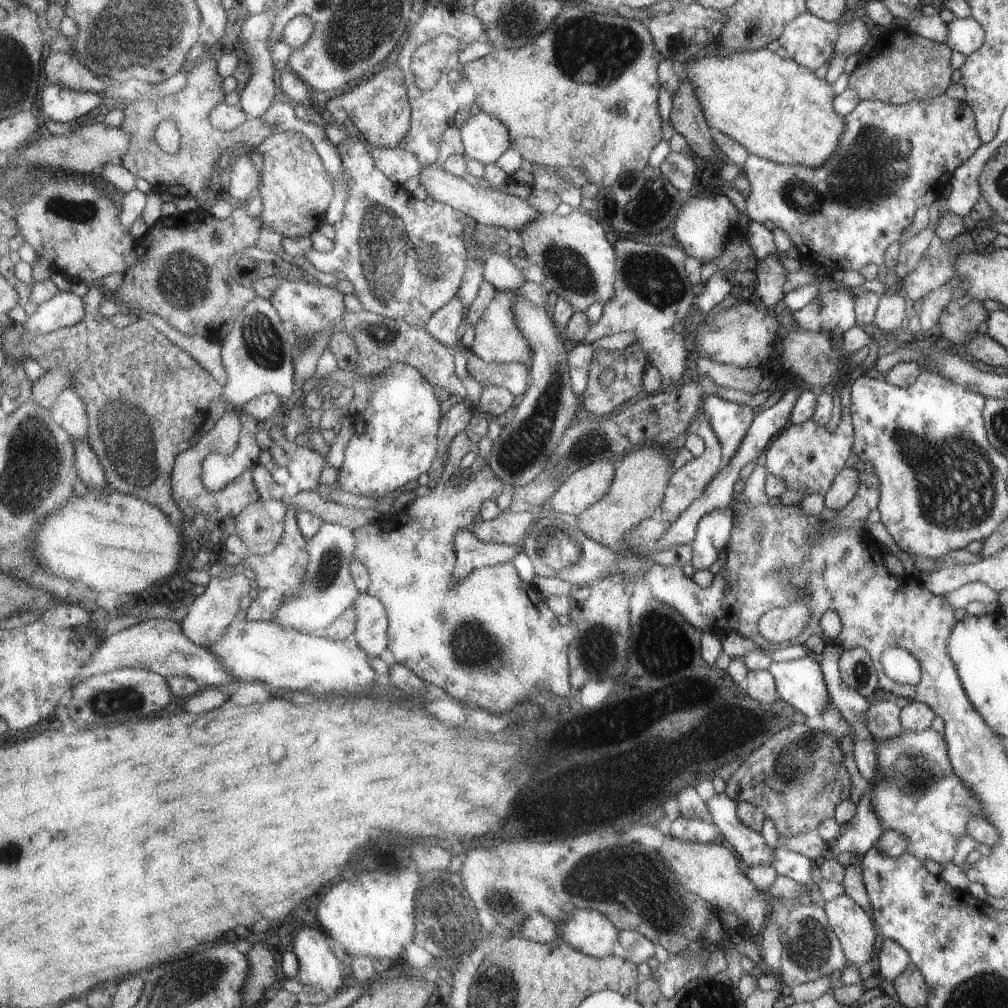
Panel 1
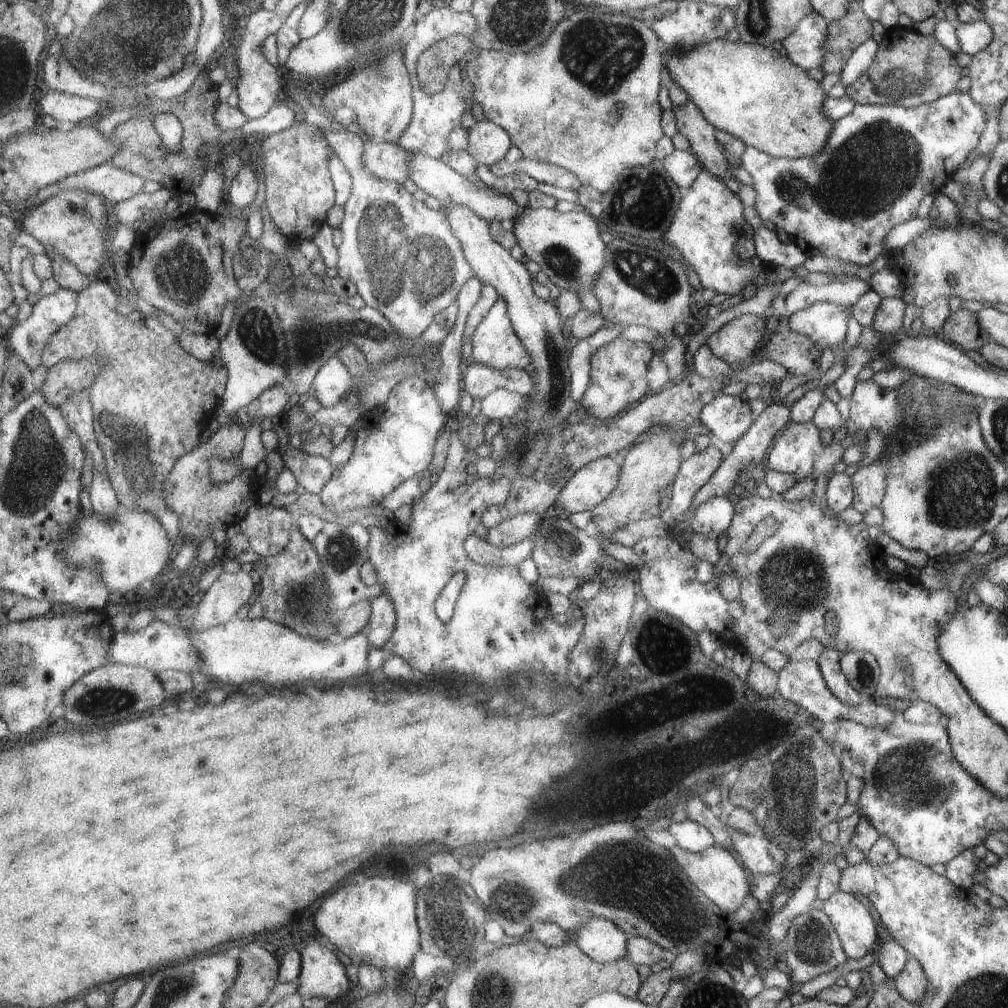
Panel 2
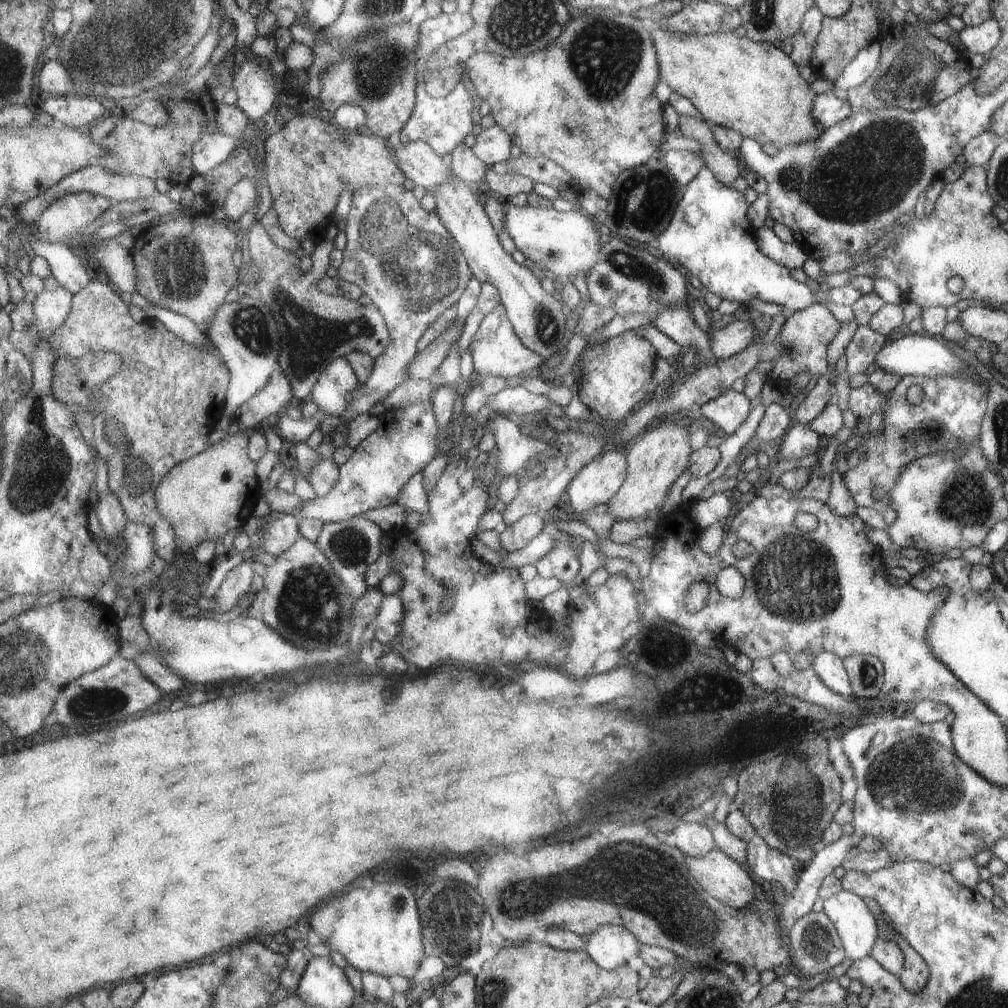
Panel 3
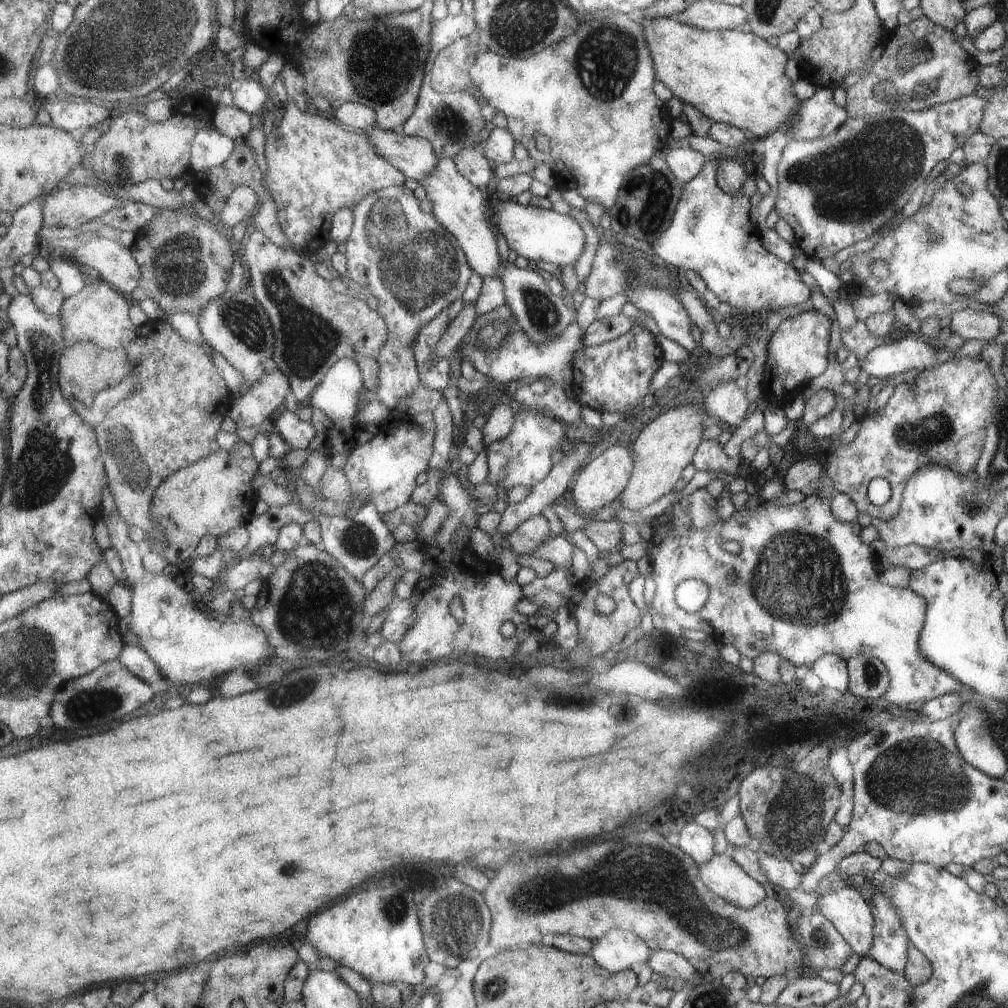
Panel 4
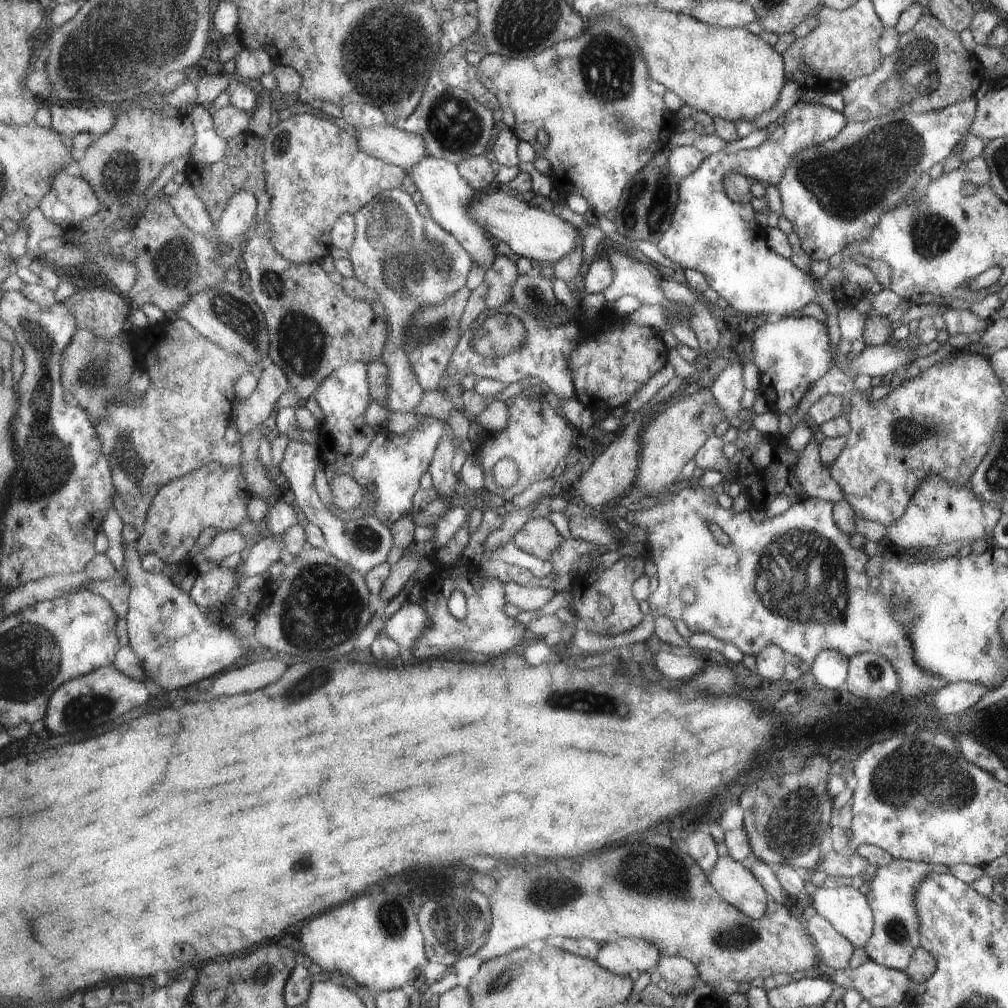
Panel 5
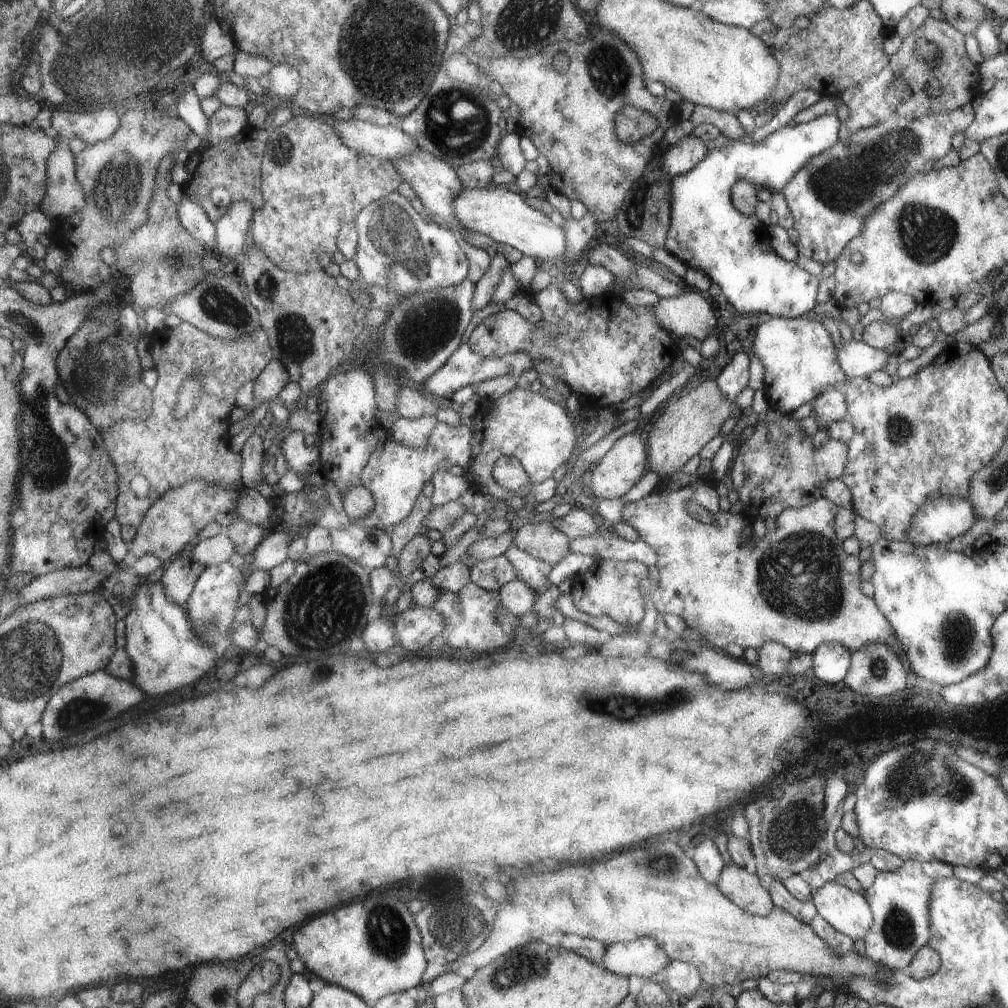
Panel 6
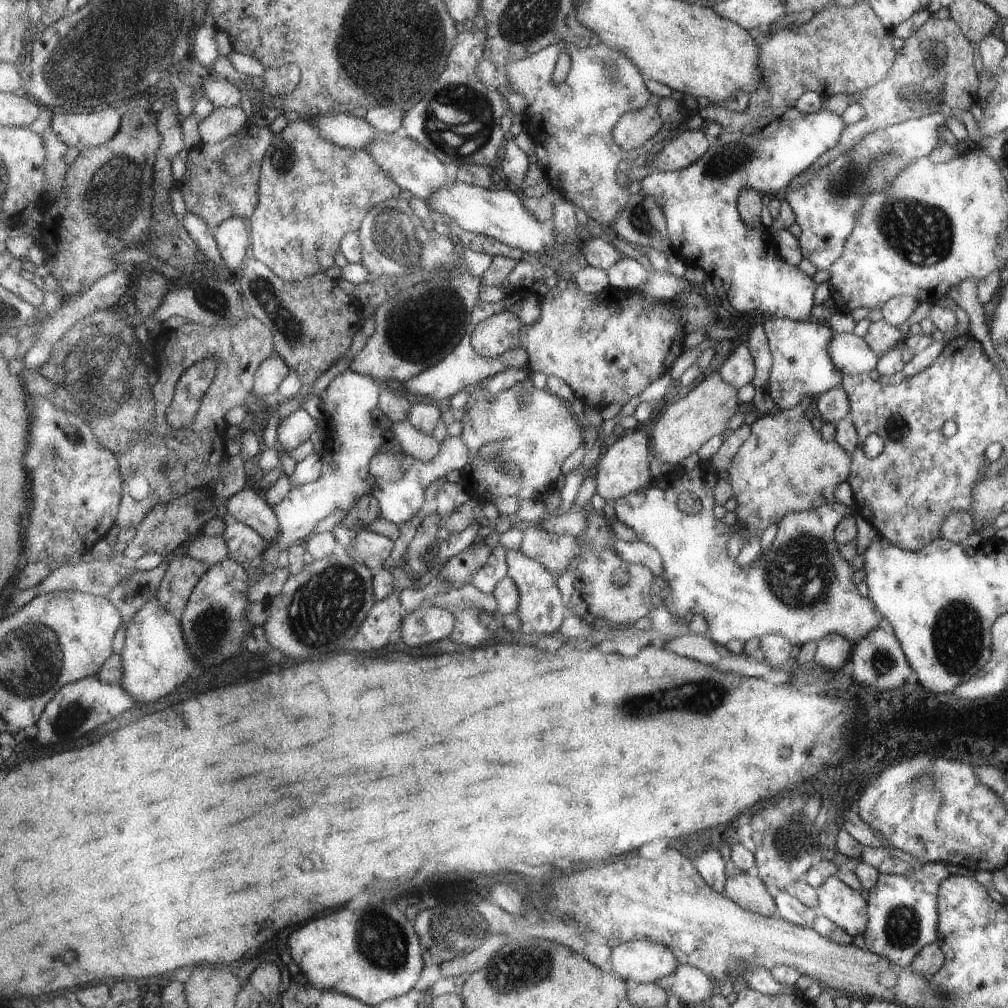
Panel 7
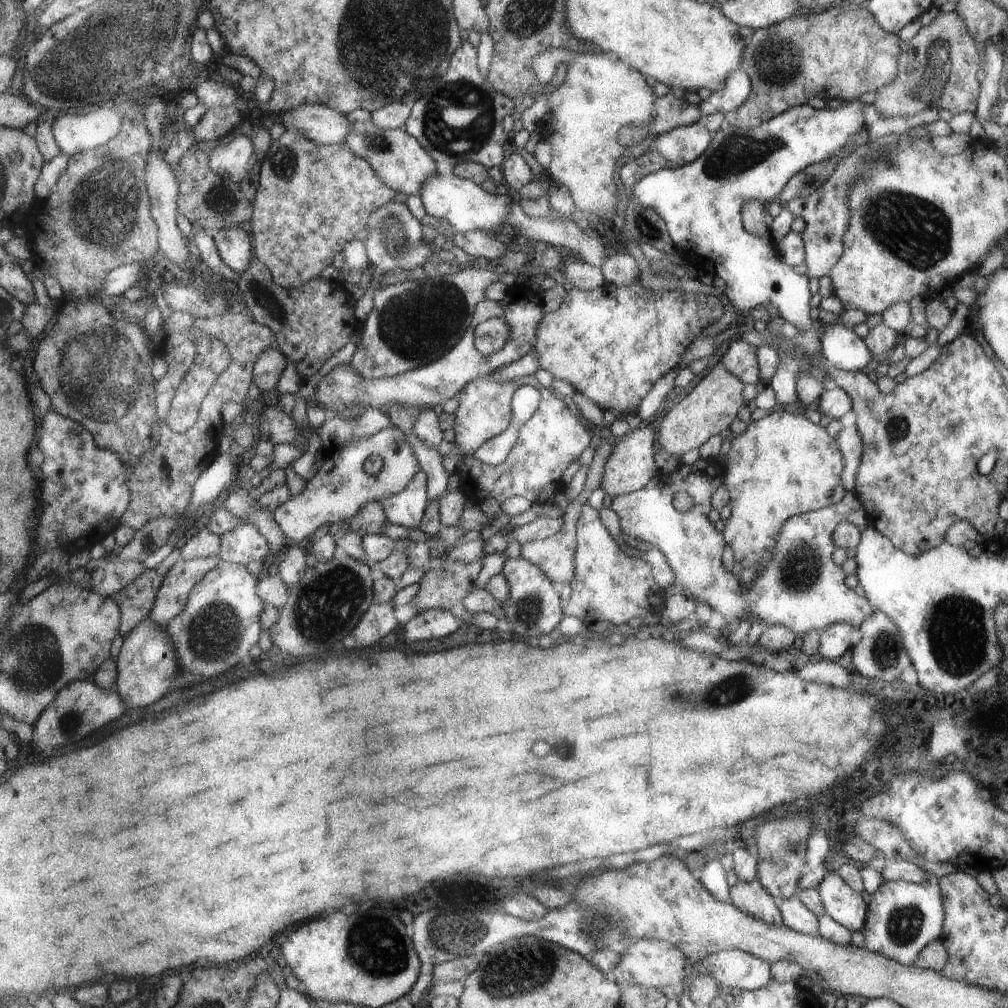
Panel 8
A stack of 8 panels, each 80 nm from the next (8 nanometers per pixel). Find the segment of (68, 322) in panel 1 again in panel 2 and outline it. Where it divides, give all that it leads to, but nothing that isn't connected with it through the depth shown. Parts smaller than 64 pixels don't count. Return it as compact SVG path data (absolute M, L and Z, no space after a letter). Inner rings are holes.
M59 289L50 295L45 295L38 300L30 313L30 317L17 326L12 328L9 336L9 347L17 353L23 362L27 363L34 371L42 364L43 346L59 330L66 325L77 313L78 293L69 289Z

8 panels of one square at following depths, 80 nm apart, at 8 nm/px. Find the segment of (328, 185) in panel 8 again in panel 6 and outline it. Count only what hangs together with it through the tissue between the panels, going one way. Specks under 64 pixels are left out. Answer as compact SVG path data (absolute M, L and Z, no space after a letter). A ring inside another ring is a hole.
M298 112L284 125L271 129L260 171L264 203L254 212L250 242L284 271L294 273L325 270L338 250L340 228L347 223L353 223L355 227L356 218L363 209L399 190L404 181L390 160L351 150L338 137L327 118Z

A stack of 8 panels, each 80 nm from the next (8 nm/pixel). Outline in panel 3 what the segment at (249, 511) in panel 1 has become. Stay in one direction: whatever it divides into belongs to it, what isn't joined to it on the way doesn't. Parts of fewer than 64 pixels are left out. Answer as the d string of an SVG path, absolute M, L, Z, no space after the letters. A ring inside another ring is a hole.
M278 514L277 519L271 519L270 516L260 519L260 527L264 528L261 550L275 557L291 548L301 535L300 522L295 515Z

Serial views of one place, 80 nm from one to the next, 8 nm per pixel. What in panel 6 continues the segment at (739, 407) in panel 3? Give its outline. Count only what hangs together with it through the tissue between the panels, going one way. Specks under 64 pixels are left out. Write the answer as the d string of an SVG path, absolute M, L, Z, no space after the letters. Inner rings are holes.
M743 351L737 352L716 377L719 388L727 395L727 398L730 398L730 401L735 406L735 414L731 417L742 414L735 400L748 387L751 372L750 355Z

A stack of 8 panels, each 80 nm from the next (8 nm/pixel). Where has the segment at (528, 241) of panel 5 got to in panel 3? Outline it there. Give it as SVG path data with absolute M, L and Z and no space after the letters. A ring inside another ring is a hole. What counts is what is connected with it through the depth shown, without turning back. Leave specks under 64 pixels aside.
M507 204L503 222L516 248L522 252L527 262L538 263L548 278L563 286L573 283L572 278L577 273L589 272L597 262L601 244L600 233L580 208L557 211L552 207L532 207L529 204L516 207Z

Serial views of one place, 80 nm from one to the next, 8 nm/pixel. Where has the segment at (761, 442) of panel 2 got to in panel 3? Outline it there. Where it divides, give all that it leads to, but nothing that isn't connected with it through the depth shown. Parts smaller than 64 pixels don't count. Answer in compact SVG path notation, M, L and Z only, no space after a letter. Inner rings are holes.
M771 403L765 408L764 416L753 436L757 440L773 440L779 442L788 429L793 425L794 421L789 416L787 407L781 404Z

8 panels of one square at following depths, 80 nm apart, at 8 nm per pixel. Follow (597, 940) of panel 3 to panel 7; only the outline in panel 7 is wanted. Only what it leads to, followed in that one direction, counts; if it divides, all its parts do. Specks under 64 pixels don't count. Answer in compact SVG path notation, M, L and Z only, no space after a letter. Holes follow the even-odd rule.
M651 939L626 941L613 950L612 959L602 968L625 982L633 980L637 985L657 983L665 976L673 975L681 964L671 947Z

